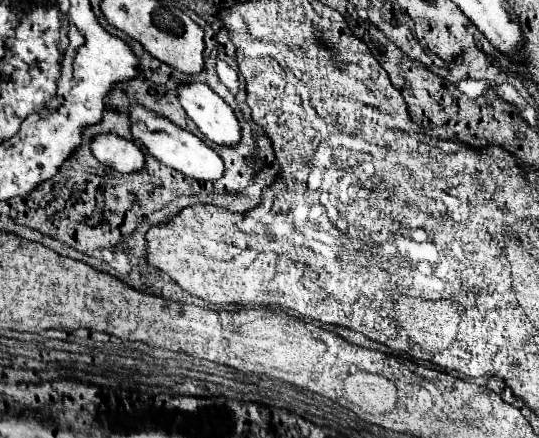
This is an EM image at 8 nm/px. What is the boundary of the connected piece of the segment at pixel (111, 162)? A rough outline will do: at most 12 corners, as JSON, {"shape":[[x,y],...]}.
{"shape":[[97,135],[91,151],[119,173],[145,167],[145,153],[131,139]]}

